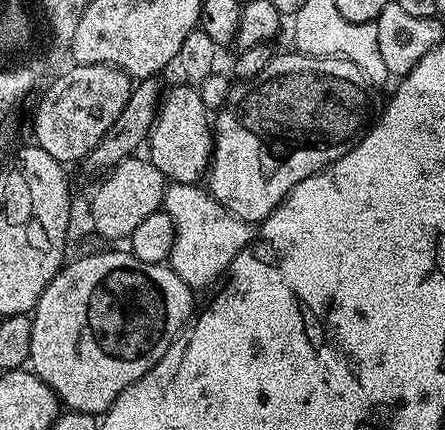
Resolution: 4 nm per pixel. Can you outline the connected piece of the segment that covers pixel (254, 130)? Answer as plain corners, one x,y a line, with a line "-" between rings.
274,54
270,58
269,64
250,83
245,81
234,82
235,85
230,89
225,104
218,111
215,111
215,118
211,123
213,158
209,160
207,190
219,205
225,206
231,214
250,225
264,223
265,218
288,197
291,189
295,189
295,185
299,185
299,181
325,170
326,167
333,166
335,161
339,161
339,157
343,157
348,151
355,149
355,145
359,145
359,141
369,132
379,114
379,103
377,107
377,99
373,96
374,84
369,83
367,77
363,77
363,73
359,73
359,65
355,65
346,59
317,59
314,55
292,54

